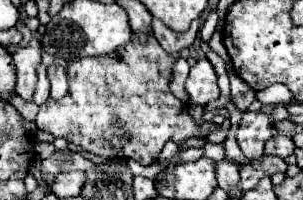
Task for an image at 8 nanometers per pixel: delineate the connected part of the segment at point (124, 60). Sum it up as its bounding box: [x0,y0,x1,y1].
[35,34,221,164]

